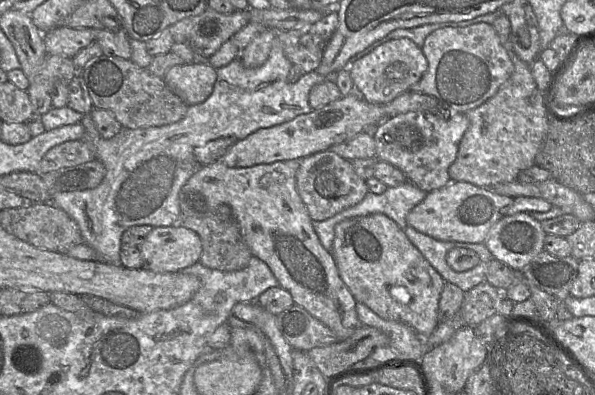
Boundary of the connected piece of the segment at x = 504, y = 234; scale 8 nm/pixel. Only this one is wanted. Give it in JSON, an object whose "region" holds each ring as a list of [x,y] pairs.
{"region":[[[527,212],[503,216],[489,229],[484,244],[497,259],[521,271],[544,250],[546,233],[541,223]]]}

